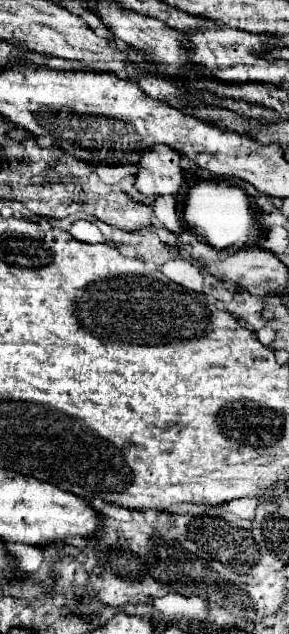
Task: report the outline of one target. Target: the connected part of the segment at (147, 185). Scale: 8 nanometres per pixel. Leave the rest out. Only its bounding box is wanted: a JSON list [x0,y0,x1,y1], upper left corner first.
[136,145,184,199]

